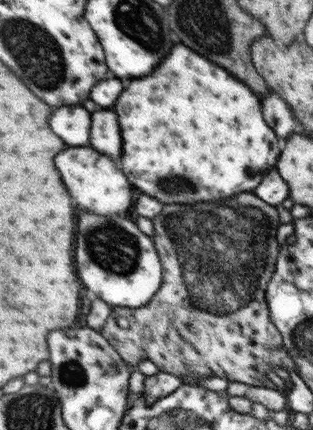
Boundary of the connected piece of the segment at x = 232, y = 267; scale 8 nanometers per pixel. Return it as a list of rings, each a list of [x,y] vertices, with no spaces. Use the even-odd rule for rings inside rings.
[[[241,193],[239,197],[229,197],[223,201],[211,201],[211,203],[187,203],[187,205],[165,205],[163,211],[159,213],[153,220],[154,233],[152,234],[154,245],[159,245],[159,253],[163,253],[162,269],[167,269],[167,285],[163,285],[163,293],[159,293],[159,297],[155,297],[155,301],[151,301],[151,305],[144,305],[140,308],[120,308],[114,306],[110,317],[103,324],[99,333],[103,337],[107,337],[108,341],[114,349],[121,354],[124,361],[129,362],[132,366],[137,366],[140,361],[152,361],[161,372],[176,375],[182,378],[184,375],[190,375],[193,378],[201,376],[205,377],[223,377],[227,381],[238,381],[246,383],[253,387],[263,387],[265,375],[273,369],[273,367],[286,367],[297,372],[296,360],[292,360],[287,353],[286,346],[282,340],[282,334],[277,329],[274,322],[270,318],[270,308],[267,305],[266,289],[269,287],[270,280],[276,271],[278,263],[278,255],[281,244],[277,239],[277,229],[279,229],[279,213],[275,207],[267,205],[265,201],[261,201],[257,195],[251,193]]]

